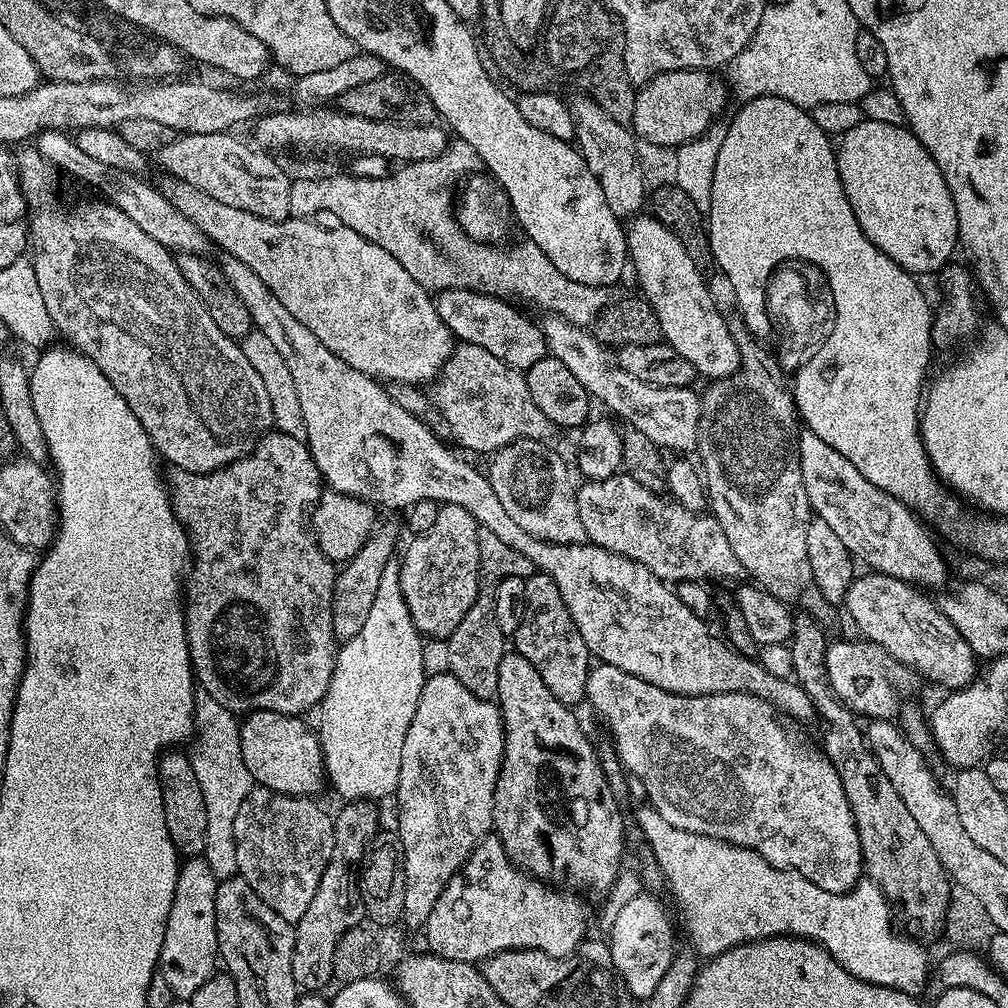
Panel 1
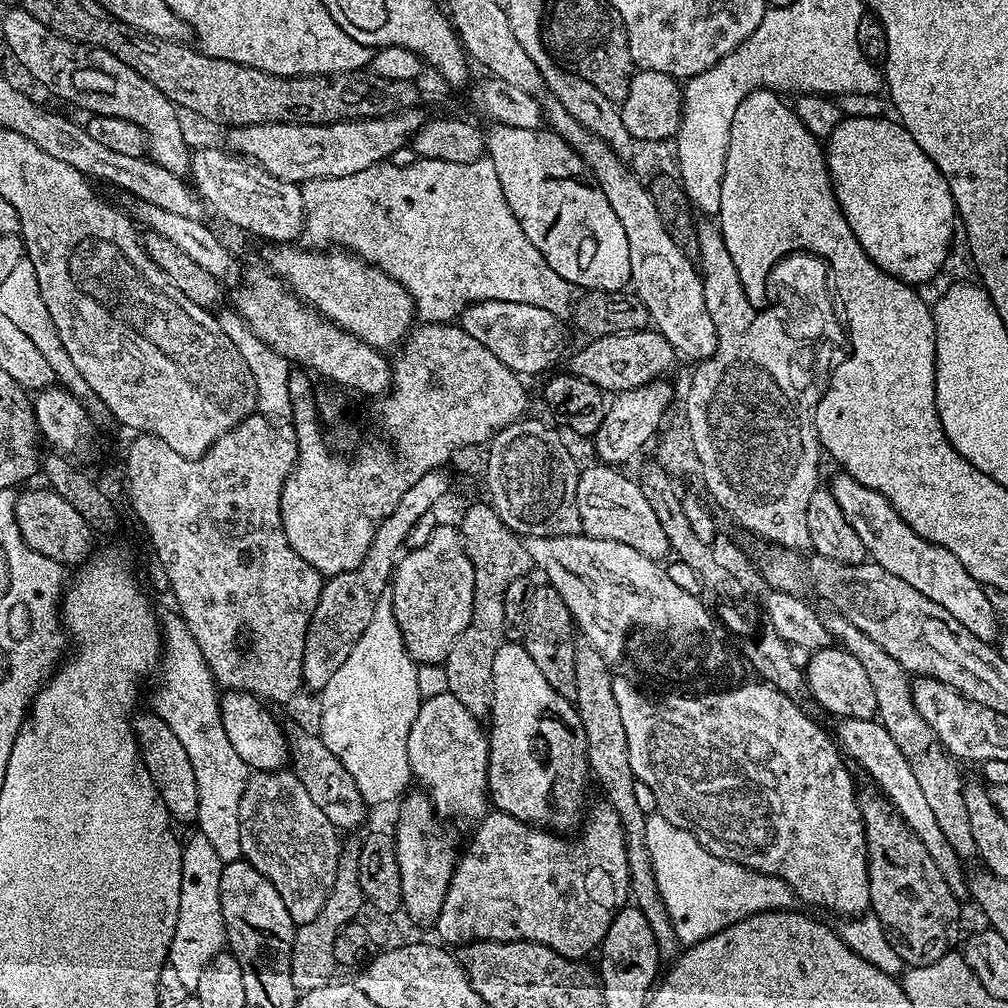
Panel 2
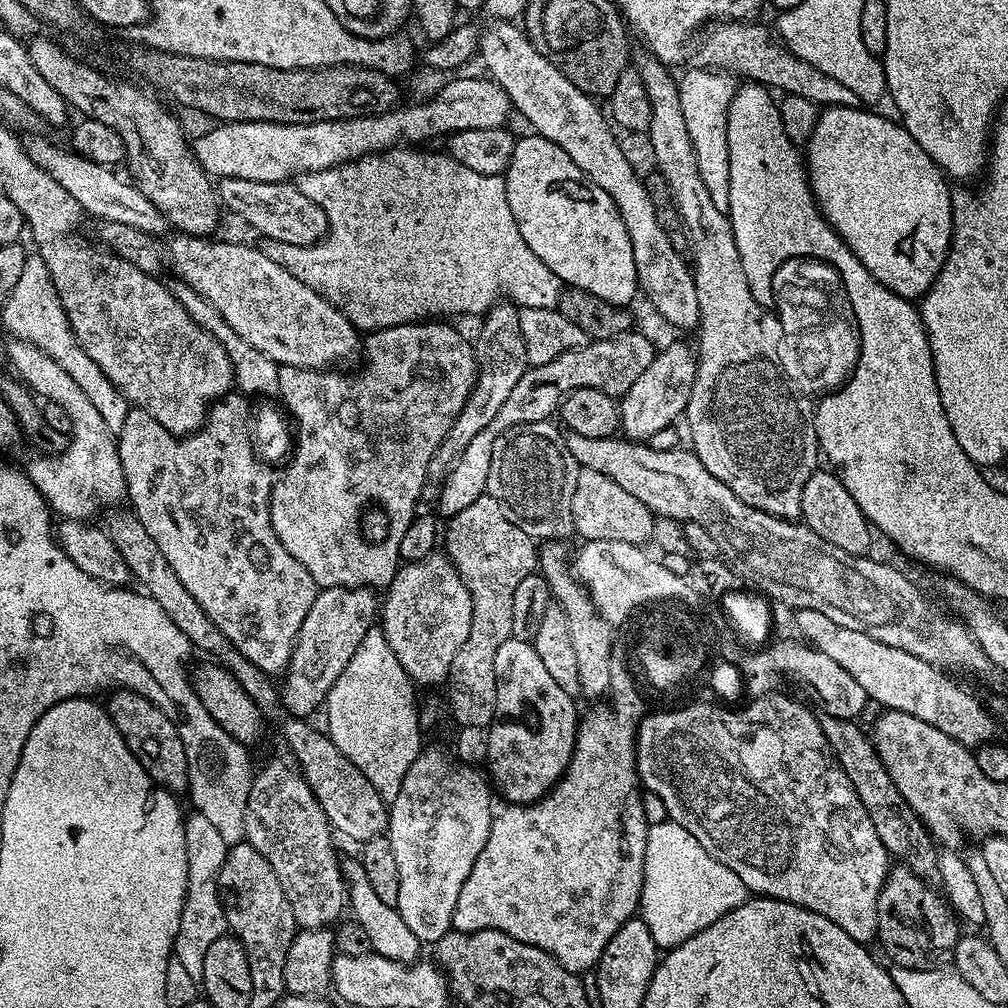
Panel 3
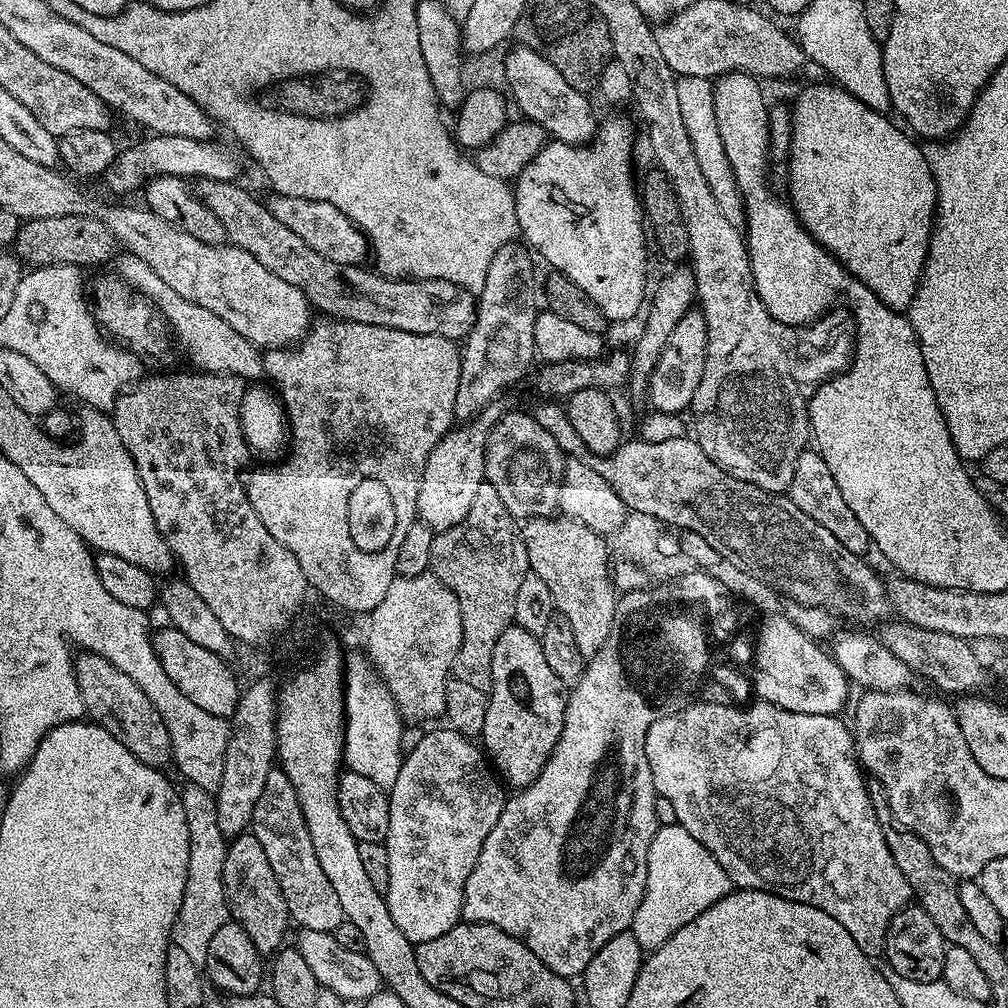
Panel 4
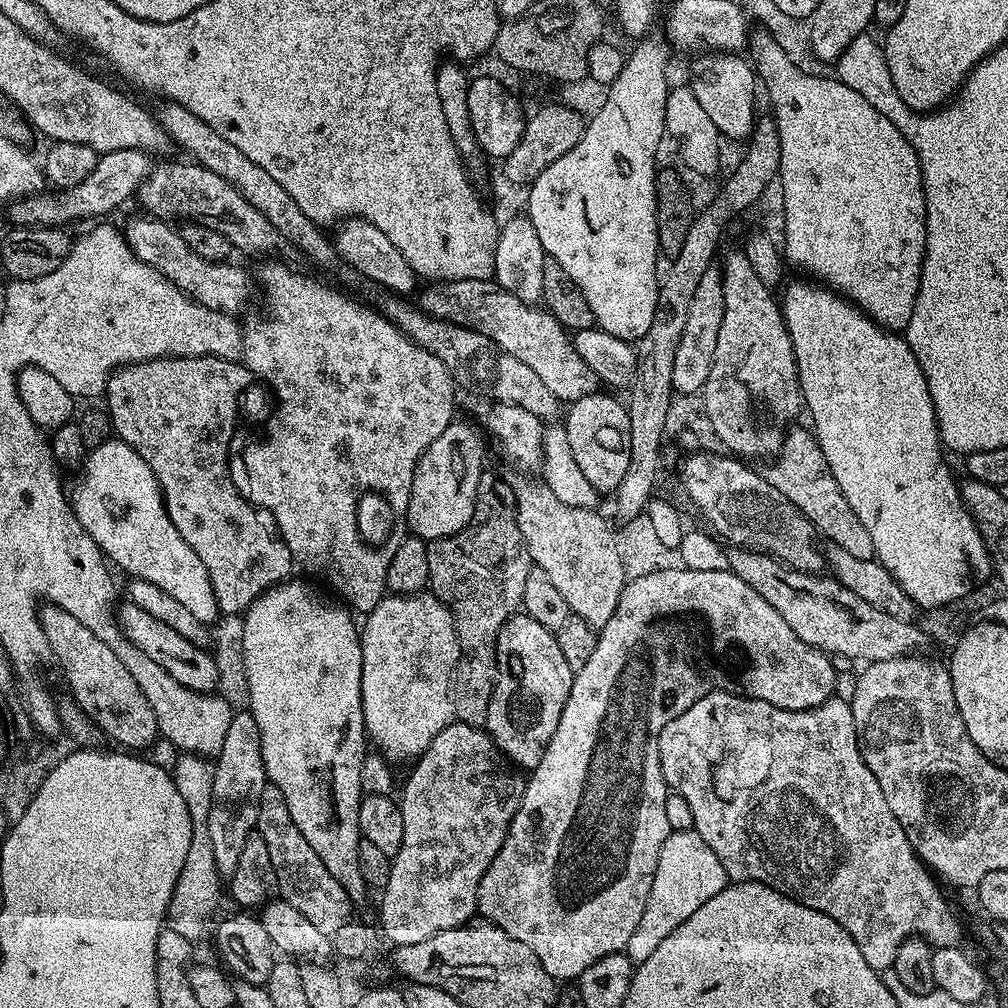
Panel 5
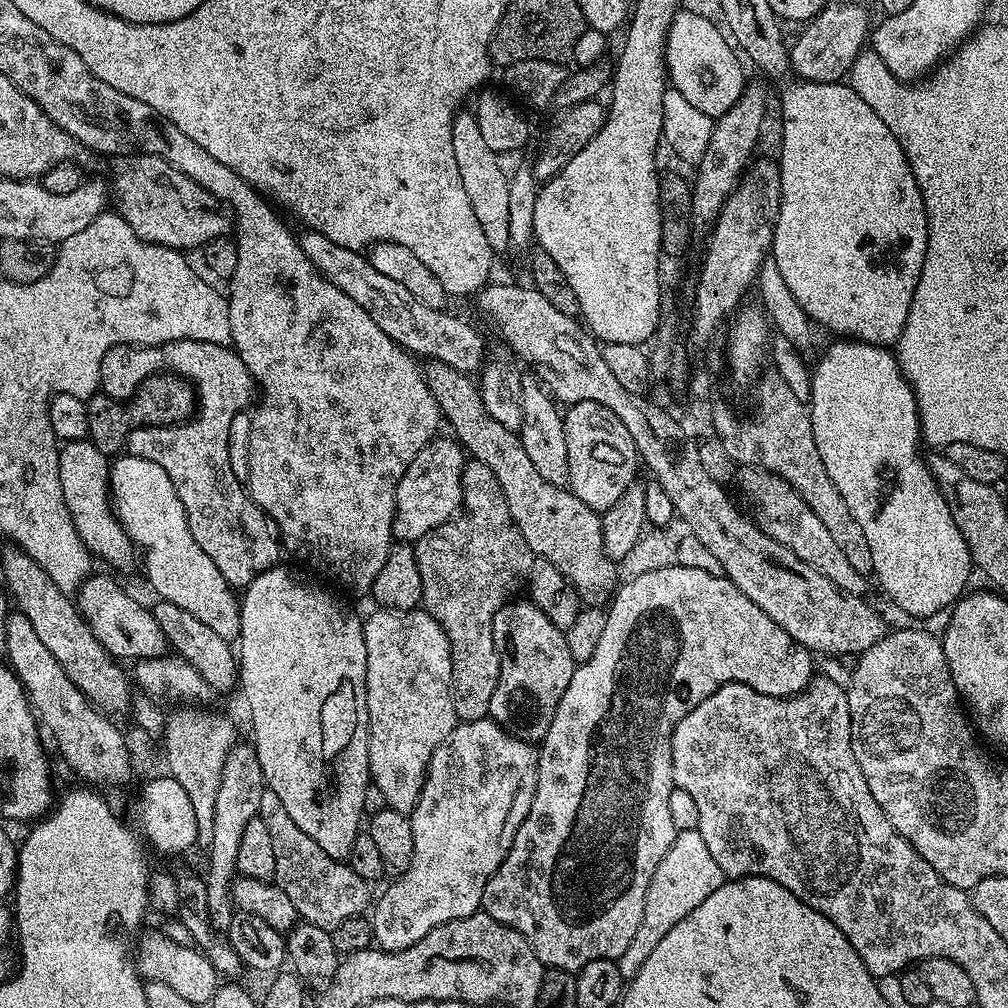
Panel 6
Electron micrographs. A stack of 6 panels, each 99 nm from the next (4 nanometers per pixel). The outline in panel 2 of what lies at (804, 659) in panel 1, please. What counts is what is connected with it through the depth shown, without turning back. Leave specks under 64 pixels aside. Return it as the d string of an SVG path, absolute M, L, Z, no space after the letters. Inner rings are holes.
M861 791L856 801L862 814L862 826L868 851L868 885L870 886L870 912L878 918L878 922L888 933L890 946L894 946L894 954L905 965L918 967L934 963L948 952L953 951L952 939L956 936L956 919L960 916L961 901L946 886L946 878L942 878L942 870L938 870L934 858L922 846L920 839L906 826L906 822L896 813L896 807L888 801L887 796L879 791Z

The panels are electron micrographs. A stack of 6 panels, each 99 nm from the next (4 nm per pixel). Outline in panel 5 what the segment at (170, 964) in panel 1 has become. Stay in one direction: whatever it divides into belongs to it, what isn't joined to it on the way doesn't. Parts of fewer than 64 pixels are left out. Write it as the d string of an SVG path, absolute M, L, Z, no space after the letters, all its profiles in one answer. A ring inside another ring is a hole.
M180 754L177 757L174 779L178 786L178 794L182 794L182 802L186 802L186 810L190 814L192 837L190 850L186 850L186 862L182 862L182 874L178 874L178 882L170 898L166 924L174 930L174 934L182 934L182 938L199 942L207 932L209 935L210 925L213 923L212 915L220 904L220 883L222 883L218 866L214 866L214 845L210 843L208 825L210 806L214 798L214 764L211 759L203 756Z

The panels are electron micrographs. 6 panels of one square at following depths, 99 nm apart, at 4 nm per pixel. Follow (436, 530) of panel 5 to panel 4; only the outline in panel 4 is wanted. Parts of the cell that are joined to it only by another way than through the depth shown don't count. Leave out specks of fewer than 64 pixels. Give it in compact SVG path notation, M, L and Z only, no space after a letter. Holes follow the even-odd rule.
M500 402L490 403L473 420L453 427L441 438L438 446L434 446L422 474L416 503L419 523L431 528L433 533L458 526L458 522L470 514L470 506L474 506L474 494L478 494L478 486L485 483L484 449L488 447L488 435L504 417L505 411L505 405L500 405Z

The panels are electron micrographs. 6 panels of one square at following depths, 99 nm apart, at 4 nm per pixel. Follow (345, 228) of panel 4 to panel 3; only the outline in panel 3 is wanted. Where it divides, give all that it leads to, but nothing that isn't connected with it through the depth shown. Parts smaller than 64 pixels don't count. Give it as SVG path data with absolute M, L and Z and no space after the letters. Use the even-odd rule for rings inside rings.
M226 178L218 184L218 195L220 203L225 209L228 208L236 216L241 216L250 227L280 244L293 244L296 248L308 248L321 243L330 231L330 225L322 206L318 206L306 194L300 192L295 183L285 182L282 184L271 184L270 182L250 182L246 178Z

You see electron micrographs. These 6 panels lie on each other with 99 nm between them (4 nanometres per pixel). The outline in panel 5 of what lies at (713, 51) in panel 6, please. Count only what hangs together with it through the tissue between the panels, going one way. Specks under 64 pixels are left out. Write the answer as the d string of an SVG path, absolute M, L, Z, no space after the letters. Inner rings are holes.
M709 52L700 54L695 57L696 60L692 64L692 80L690 87L694 90L694 98L698 98L702 110L706 110L706 118L710 118L710 122L714 122L714 126L720 131L721 137L732 140L747 141L755 128L758 119L758 111L756 112L756 88L758 92L758 77L756 69L752 67L747 59L743 60L743 55L729 54L727 52Z

